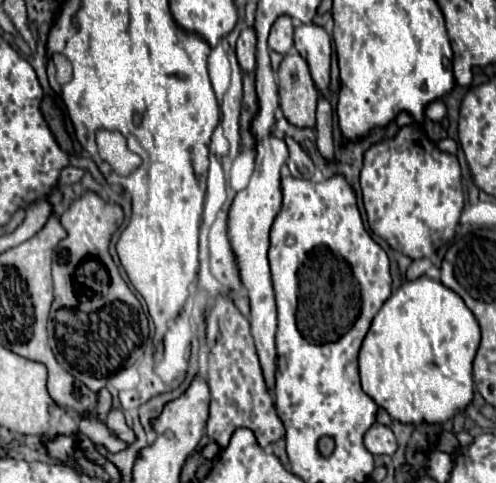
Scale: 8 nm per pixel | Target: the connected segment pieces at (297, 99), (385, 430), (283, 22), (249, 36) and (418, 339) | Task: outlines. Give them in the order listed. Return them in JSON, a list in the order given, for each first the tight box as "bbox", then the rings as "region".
[{"bbox":[278,52,318,128],"region":[[[290,52],[284,56],[280,70],[278,70],[278,94],[280,94],[280,108],[286,120],[300,128],[314,126],[314,112],[318,90],[310,76],[308,62],[298,54]]]},{"bbox":[364,424,396,454],"region":[[[372,424],[372,428],[364,436],[364,446],[370,454],[394,454],[396,452],[396,438],[388,426]]]},{"bbox":[268,16,294,54],"region":[[[280,16],[272,30],[270,30],[270,38],[268,38],[268,46],[270,50],[278,52],[278,54],[286,54],[292,48],[292,36],[294,36],[294,22],[290,16]]]},{"bbox":[236,26,256,72],"region":[[[250,26],[242,28],[236,44],[236,54],[238,54],[240,68],[244,72],[252,72],[256,68],[256,30],[254,28]]]},{"bbox":[360,276,480,424],"region":[[[420,276],[404,282],[374,316],[360,348],[362,390],[392,418],[404,424],[442,424],[472,402],[472,360],[480,346],[480,328],[464,300],[442,282]]]}]

